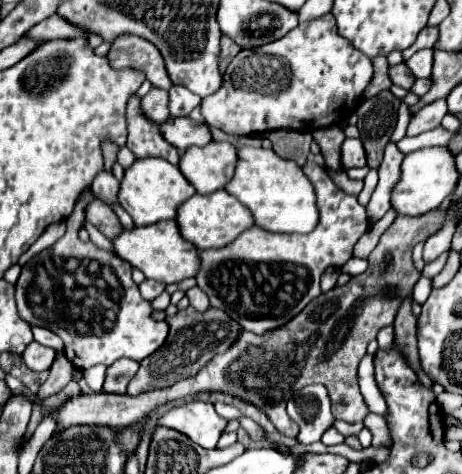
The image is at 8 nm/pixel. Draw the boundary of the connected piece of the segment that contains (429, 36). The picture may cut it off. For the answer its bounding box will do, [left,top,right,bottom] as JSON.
[402,27,438,59]

